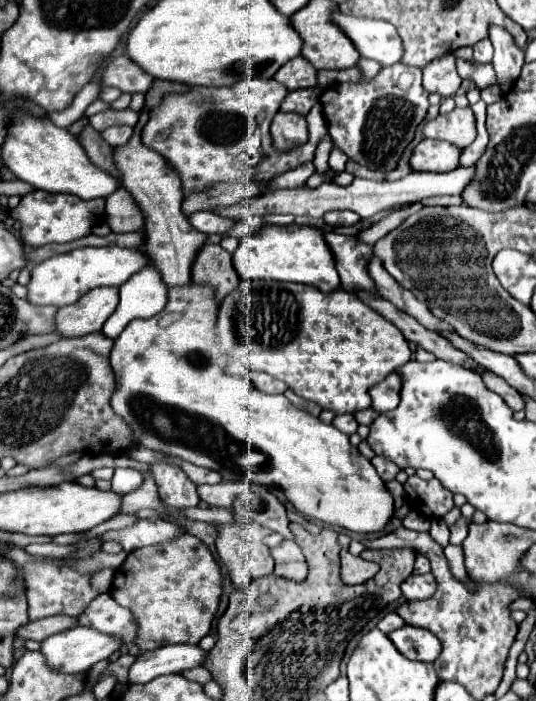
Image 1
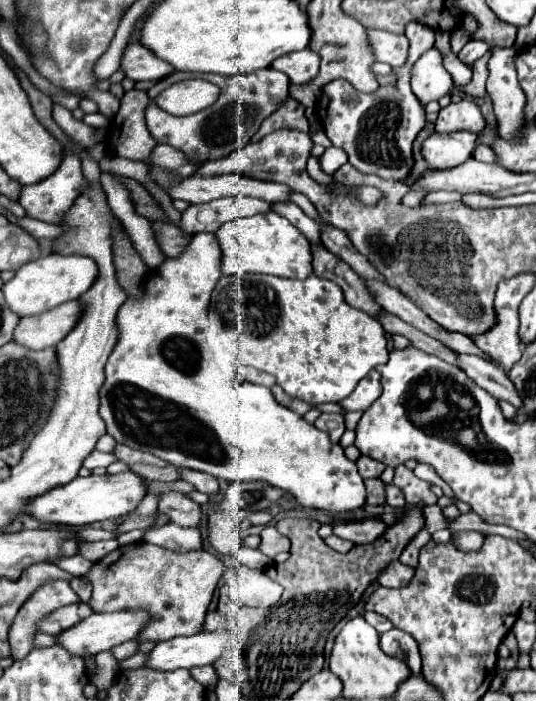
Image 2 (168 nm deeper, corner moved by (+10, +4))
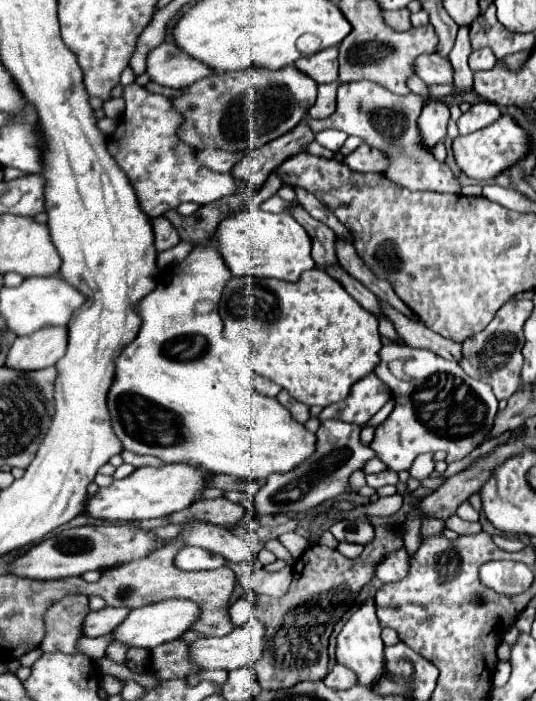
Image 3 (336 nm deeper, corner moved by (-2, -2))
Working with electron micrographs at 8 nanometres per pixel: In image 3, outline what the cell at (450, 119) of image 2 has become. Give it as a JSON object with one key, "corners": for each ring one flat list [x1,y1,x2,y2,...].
{"corners":[[488,101,476,103,476,105,472,105,472,107,458,119,460,135,468,135,468,133,474,133,474,131,478,131,478,129,484,129,484,127,492,125,498,117,500,117,498,105,488,103]]}

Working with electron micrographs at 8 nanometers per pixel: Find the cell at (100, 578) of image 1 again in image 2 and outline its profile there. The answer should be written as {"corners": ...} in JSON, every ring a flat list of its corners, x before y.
{"corners":[[74,577,74,579,70,581,70,585,72,585,72,589,78,593,80,601,88,601,88,599,90,599,90,595,92,595,92,585,88,583,88,579,84,579,84,577]]}

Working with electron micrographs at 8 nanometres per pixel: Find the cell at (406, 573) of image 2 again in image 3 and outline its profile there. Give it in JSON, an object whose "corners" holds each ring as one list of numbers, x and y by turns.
{"corners":[[398,549,398,551,388,553,388,557,384,557,384,561,380,561,380,565,376,565,376,577,382,583,400,581,402,577,406,577,406,573,408,573,406,549]]}

